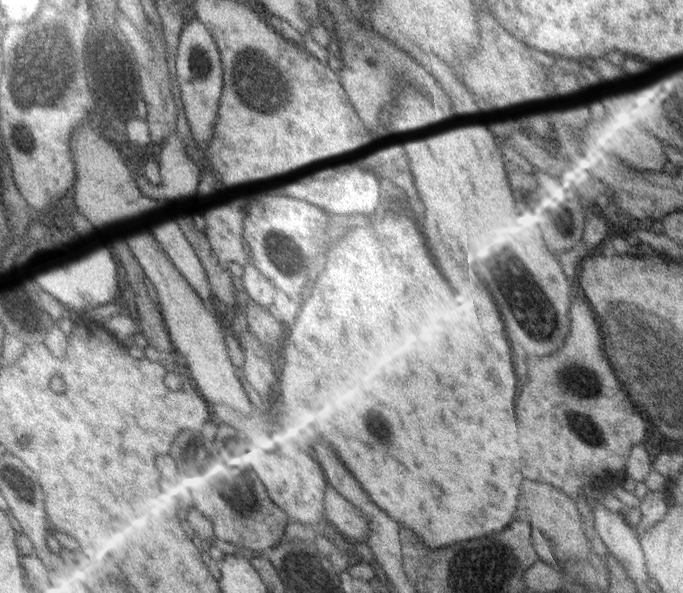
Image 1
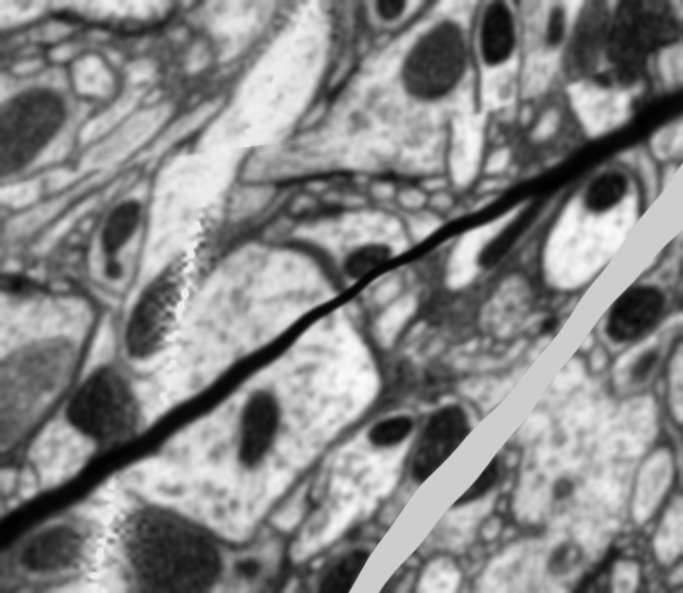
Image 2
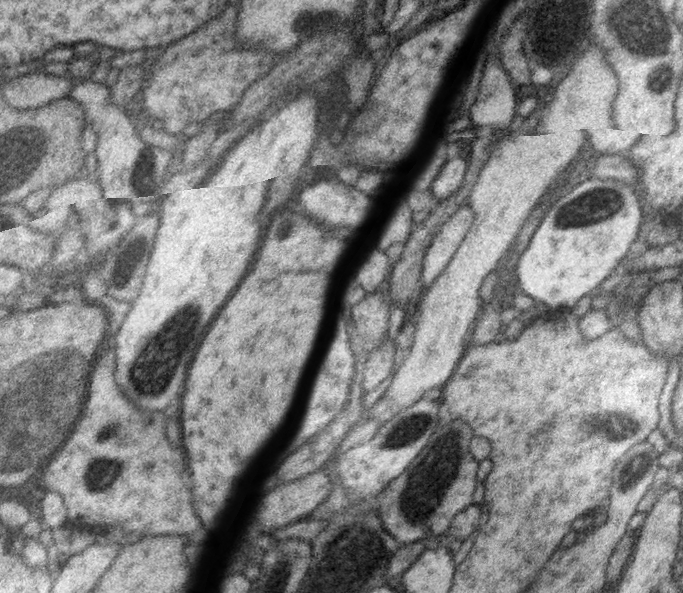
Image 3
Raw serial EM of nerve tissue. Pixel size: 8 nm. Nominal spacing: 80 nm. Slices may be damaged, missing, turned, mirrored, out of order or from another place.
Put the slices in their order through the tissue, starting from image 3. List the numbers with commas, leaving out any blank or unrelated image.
3, 1, 2

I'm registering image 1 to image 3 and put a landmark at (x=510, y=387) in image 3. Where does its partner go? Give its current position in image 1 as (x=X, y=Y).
(x=140, y=403)

